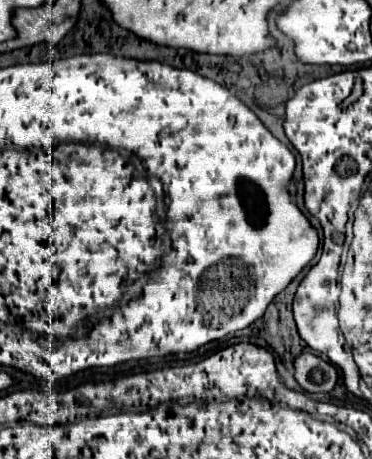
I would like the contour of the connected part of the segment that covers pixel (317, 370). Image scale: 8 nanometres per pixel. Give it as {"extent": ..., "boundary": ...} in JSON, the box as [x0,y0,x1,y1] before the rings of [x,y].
{"extent":[295,354,337,392],"boundary":[[[301,354],[295,358],[295,380],[305,392],[331,392],[337,382],[337,370],[315,354]]]}

